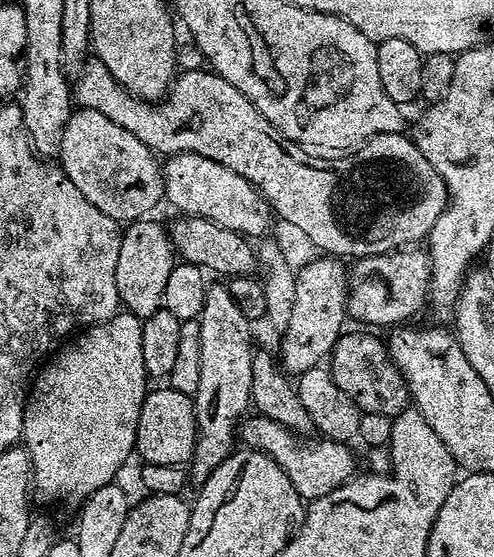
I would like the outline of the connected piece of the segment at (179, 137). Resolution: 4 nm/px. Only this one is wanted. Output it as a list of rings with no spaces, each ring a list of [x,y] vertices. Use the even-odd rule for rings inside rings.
[[[92,57],[77,70],[80,72],[76,79],[74,75],[70,94],[80,107],[106,113],[114,125],[122,125],[122,129],[134,133],[142,145],[161,156],[198,153],[202,157],[210,157],[210,161],[226,165],[226,169],[234,169],[238,177],[246,177],[246,181],[260,191],[279,218],[307,232],[318,251],[325,256],[388,255],[392,251],[419,244],[416,243],[419,239],[420,242],[427,240],[430,229],[434,229],[434,221],[442,217],[449,205],[448,187],[436,167],[422,157],[407,134],[375,135],[351,155],[342,155],[339,159],[321,159],[274,129],[274,125],[270,125],[270,121],[258,113],[256,106],[238,93],[234,85],[230,85],[230,81],[211,69],[203,70],[181,70],[172,80],[163,101],[149,101],[131,95],[122,84],[114,81],[110,69],[106,69],[100,59]]]

